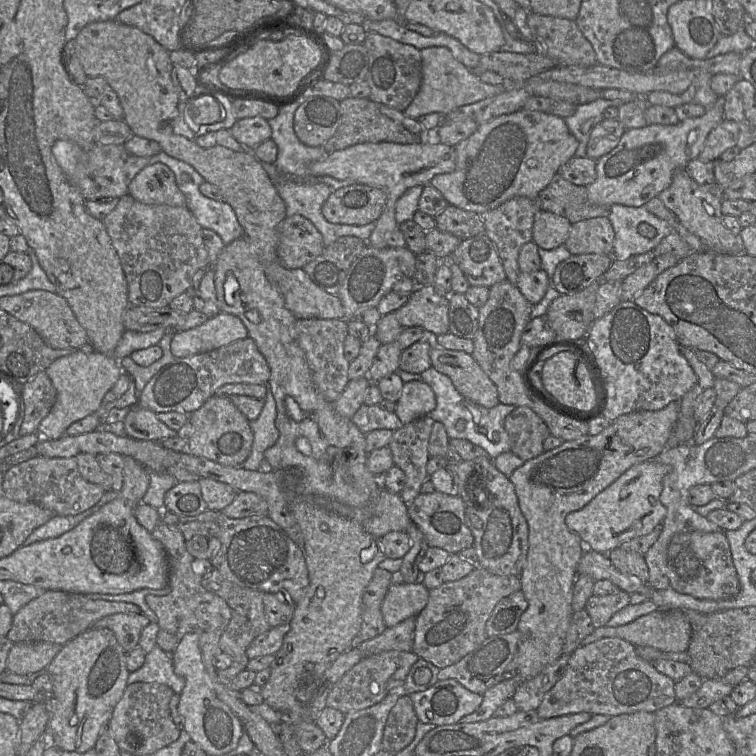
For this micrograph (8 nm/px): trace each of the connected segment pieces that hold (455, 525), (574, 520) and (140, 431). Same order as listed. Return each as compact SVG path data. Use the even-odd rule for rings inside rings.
M436 490L431 493L420 493L408 506L408 514L430 547L438 547L450 554L457 554L473 546L473 534L465 523L465 503L459 495L451 496Z
M656 459L633 465L583 508L568 513L566 526L581 538L586 550L602 554L608 554L628 540L649 534L660 527L666 516L660 495L663 478L670 471L671 466Z
M139 406L130 408L123 421L123 430L124 435L138 440L161 442L177 436L177 431L161 422L155 412Z

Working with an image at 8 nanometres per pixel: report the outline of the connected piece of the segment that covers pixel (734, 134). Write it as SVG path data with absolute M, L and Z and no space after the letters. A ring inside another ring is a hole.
M723 118L722 121L708 134L703 149L697 158L703 162L713 162L720 159L720 155L725 150L736 146L738 137L738 124Z

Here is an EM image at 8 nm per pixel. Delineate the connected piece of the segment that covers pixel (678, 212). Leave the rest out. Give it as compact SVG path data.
M685 168L675 170L671 184L658 195L658 198L686 229L702 240L707 250L718 253L743 252L739 235L731 233L722 221L722 197L695 182Z

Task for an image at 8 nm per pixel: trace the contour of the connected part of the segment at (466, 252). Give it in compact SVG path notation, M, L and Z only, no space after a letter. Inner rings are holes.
M485 233L462 239L447 261L456 264L472 286L490 288L507 279L496 246Z

